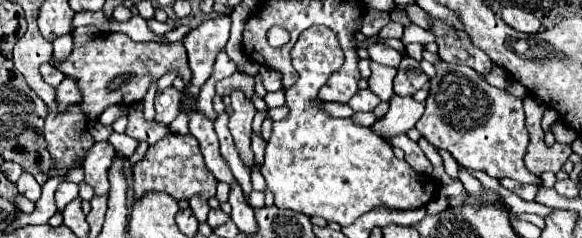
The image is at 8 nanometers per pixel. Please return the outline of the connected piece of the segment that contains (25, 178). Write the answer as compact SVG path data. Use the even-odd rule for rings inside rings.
M22 173L16 187L18 187L18 193L24 195L26 199L30 199L32 203L36 203L40 199L40 185L36 183L36 179L32 179L30 173Z

